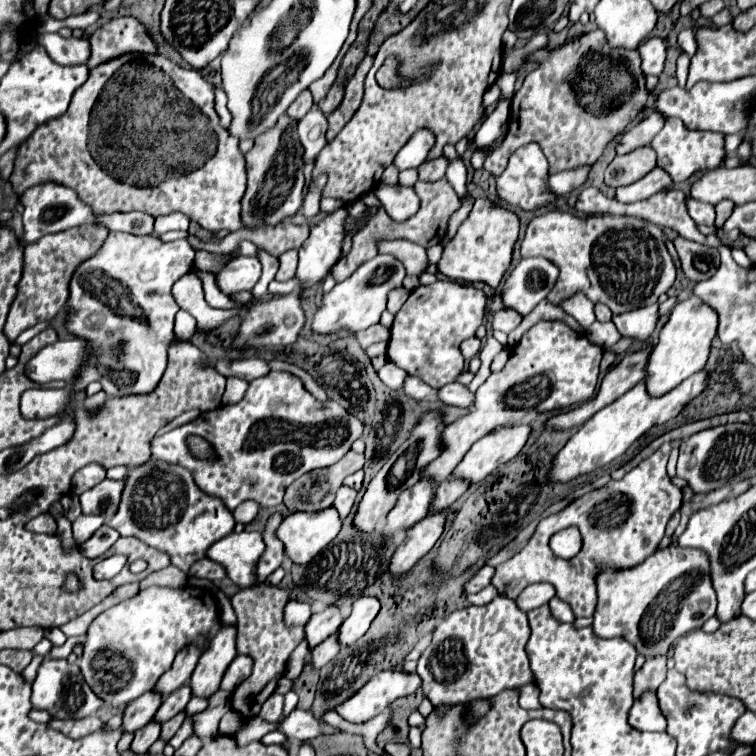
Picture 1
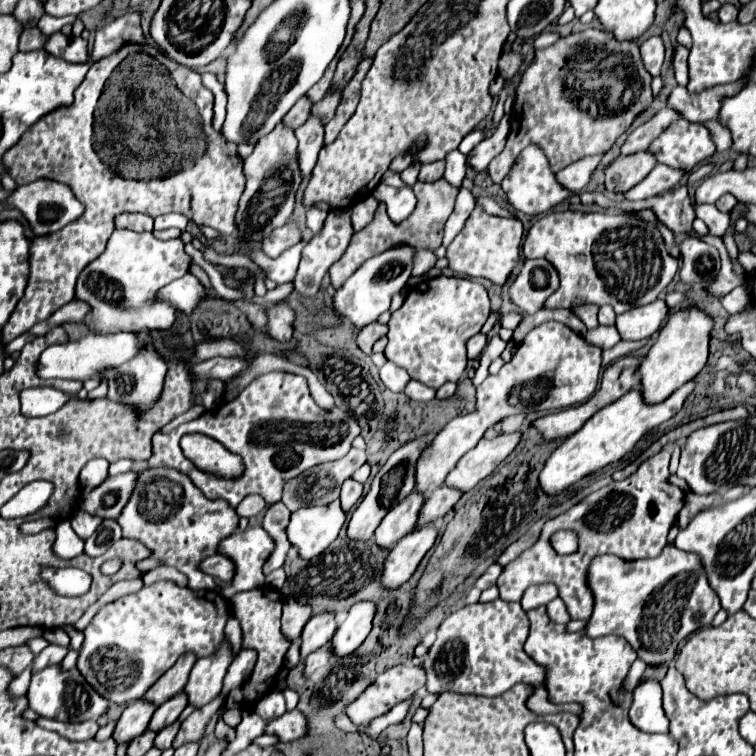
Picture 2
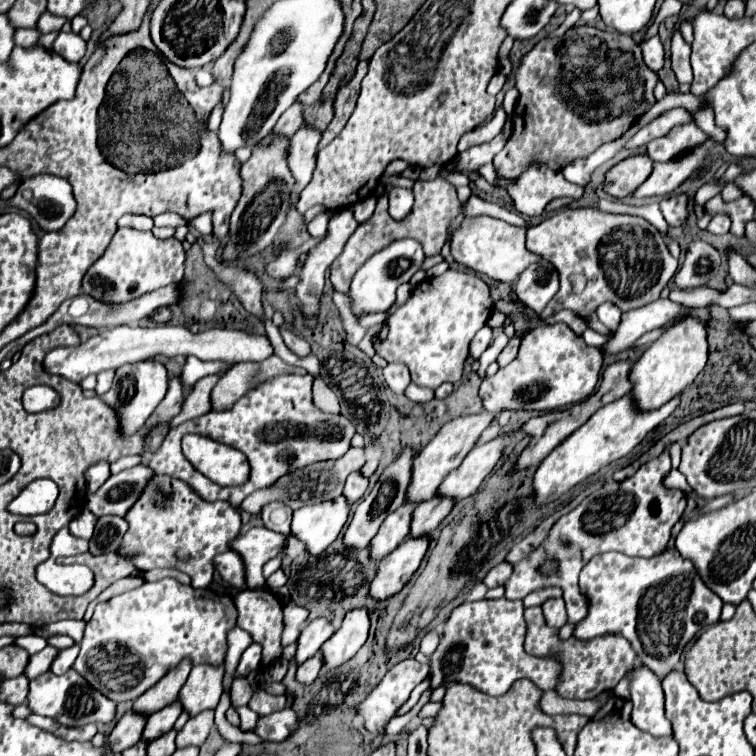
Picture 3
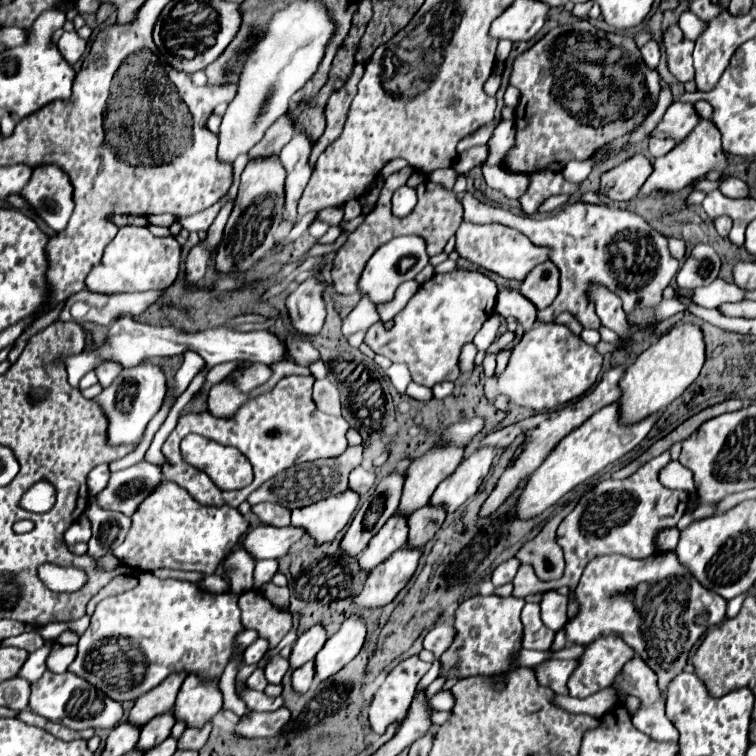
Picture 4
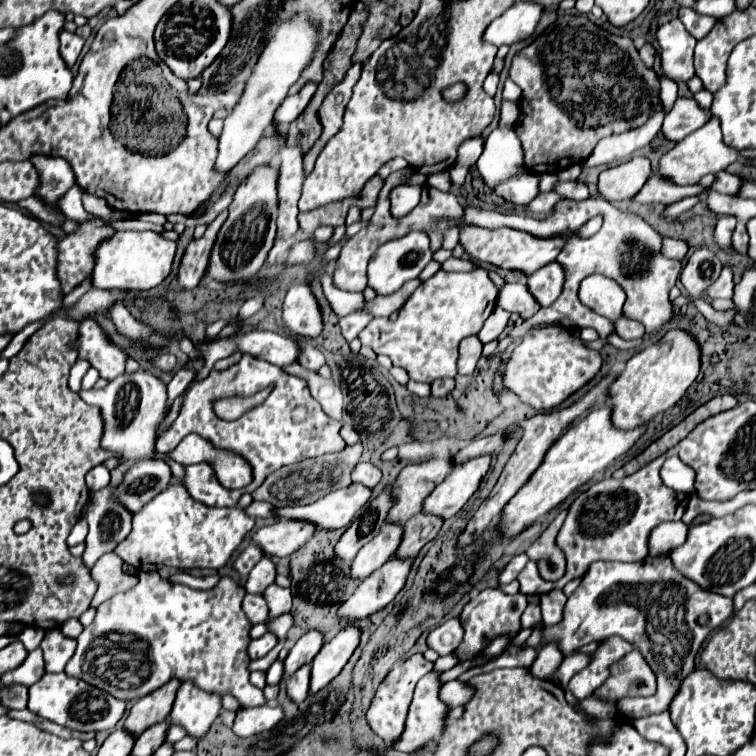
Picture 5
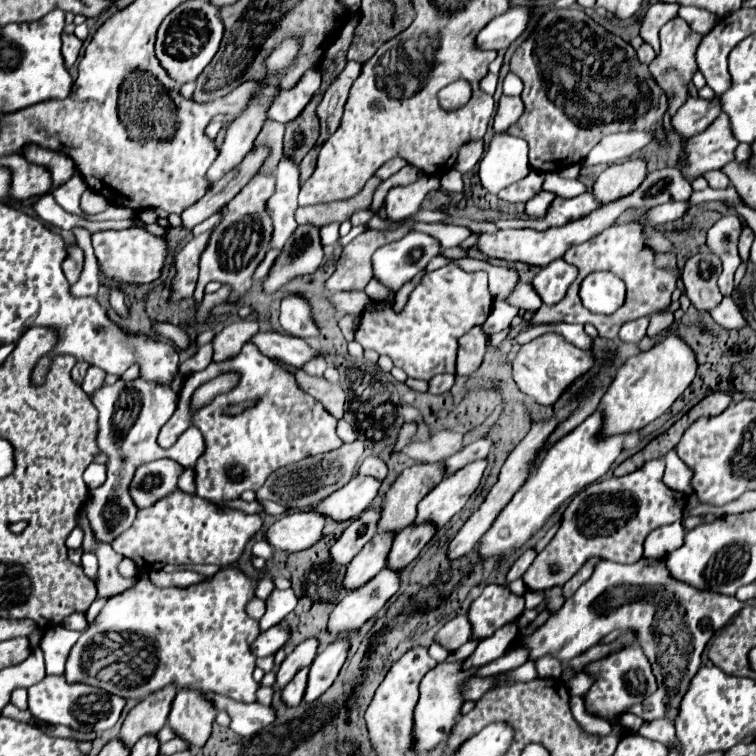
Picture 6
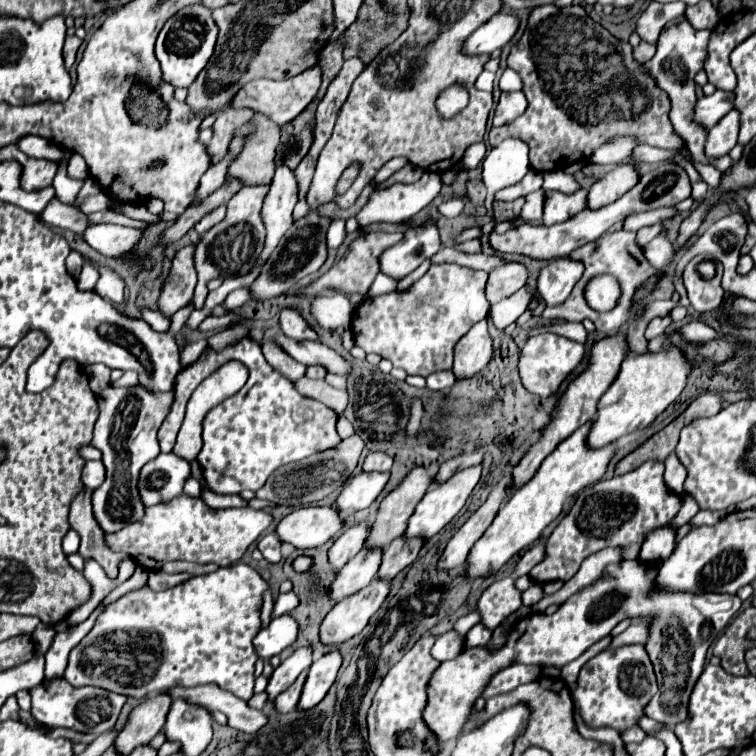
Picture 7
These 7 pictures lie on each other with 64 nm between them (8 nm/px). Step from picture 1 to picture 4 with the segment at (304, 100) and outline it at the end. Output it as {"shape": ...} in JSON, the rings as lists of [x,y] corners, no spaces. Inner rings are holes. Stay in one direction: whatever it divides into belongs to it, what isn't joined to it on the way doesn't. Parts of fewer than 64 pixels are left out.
{"shape":[[[280,116],[280,120],[276,120],[276,124],[268,128],[268,132],[264,134],[264,140],[260,140],[260,144],[256,144],[252,152],[248,152],[248,158],[256,160],[260,156],[278,156],[284,144],[288,144],[292,136],[294,136],[294,126],[290,118]]]}

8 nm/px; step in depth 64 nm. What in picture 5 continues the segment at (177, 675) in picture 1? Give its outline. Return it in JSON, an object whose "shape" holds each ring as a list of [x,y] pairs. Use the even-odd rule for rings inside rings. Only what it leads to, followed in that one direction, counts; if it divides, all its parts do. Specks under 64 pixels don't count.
{"shape":[[[170,680],[168,684],[164,684],[164,688],[158,688],[150,696],[140,698],[126,722],[124,722],[124,730],[128,734],[132,734],[132,738],[138,738],[140,732],[144,732],[146,728],[164,721],[170,714],[173,702],[176,697],[176,680]]]}

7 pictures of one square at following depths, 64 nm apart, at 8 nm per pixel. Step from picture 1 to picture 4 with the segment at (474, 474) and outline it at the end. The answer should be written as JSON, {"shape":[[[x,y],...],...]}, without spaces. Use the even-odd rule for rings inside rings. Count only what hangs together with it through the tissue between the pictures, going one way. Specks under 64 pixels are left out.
{"shape":[[[478,448],[470,456],[466,456],[456,472],[440,482],[440,486],[434,490],[428,504],[432,506],[444,506],[446,514],[452,514],[458,510],[470,496],[474,496],[488,474],[494,460],[494,448]]]}

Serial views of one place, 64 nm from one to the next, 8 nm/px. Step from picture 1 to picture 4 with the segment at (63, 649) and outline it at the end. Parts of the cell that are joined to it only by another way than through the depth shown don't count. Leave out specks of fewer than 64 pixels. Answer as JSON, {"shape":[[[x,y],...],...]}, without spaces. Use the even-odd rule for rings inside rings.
{"shape":[[[42,646],[38,648],[36,652],[32,652],[28,656],[28,660],[24,662],[24,666],[20,668],[18,676],[28,680],[28,682],[36,682],[44,672],[46,672],[46,656],[48,656],[48,646]]]}

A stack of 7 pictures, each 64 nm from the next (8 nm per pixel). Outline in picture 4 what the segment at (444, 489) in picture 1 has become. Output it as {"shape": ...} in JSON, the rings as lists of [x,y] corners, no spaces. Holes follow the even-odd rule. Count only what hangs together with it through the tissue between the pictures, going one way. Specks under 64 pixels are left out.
{"shape":[[[424,506],[408,516],[408,546],[410,548],[422,548],[434,534],[440,530],[442,522],[446,518],[446,512],[438,506]]]}

